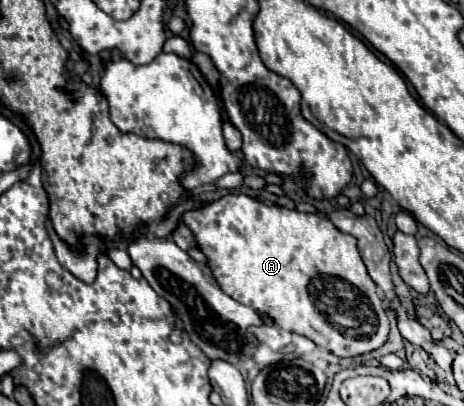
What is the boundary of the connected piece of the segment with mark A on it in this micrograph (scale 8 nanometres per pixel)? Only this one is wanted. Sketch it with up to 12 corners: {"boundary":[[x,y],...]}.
{"boundary":[[224,195],[182,219],[224,293],[336,357],[388,341],[356,237]]}

